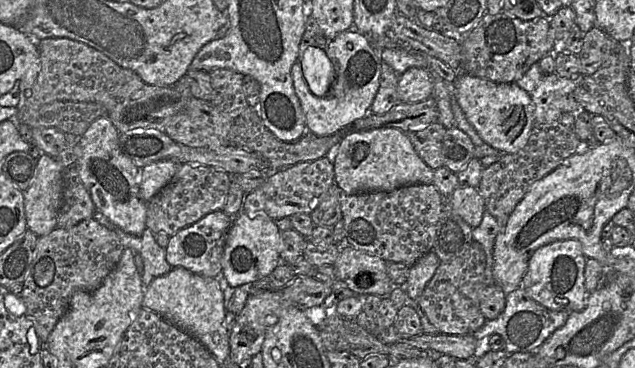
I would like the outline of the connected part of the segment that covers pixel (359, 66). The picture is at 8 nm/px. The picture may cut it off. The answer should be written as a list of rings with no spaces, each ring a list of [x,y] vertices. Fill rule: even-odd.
[[[355,26],[341,32],[329,41],[325,51],[335,67],[335,79],[328,94],[315,96],[306,82],[302,65],[296,61],[291,69],[293,86],[306,118],[307,131],[316,136],[343,134],[343,131],[370,113],[370,106],[379,88],[382,49],[373,48],[368,39]]]

